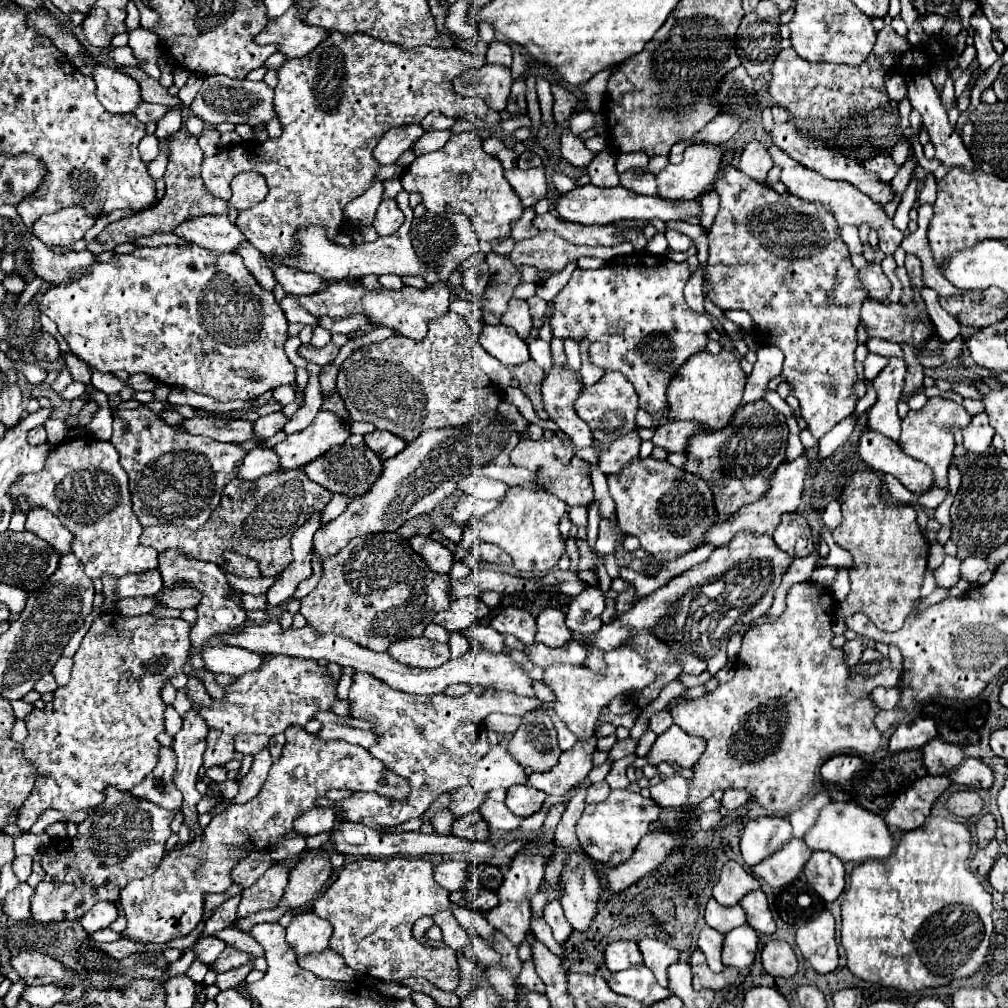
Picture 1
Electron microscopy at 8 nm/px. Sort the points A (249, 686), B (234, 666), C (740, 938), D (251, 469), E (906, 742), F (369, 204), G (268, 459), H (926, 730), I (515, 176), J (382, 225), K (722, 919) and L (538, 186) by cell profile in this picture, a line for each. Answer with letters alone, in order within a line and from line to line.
A
B
C
D G
E H
F
I L
J
K

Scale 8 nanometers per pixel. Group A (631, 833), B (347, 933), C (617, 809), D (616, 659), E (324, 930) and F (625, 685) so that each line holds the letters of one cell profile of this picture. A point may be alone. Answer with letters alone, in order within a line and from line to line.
A C
B
D F
E

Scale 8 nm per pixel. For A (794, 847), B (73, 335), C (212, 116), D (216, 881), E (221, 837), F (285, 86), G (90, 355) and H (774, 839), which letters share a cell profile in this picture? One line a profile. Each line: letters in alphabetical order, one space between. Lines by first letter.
A
B G
C
D E
F
H

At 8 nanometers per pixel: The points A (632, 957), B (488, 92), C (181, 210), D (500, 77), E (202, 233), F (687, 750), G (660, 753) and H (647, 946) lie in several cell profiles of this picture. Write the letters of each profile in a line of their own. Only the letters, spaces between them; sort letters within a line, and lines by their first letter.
A
B D
C
E
F G
H

